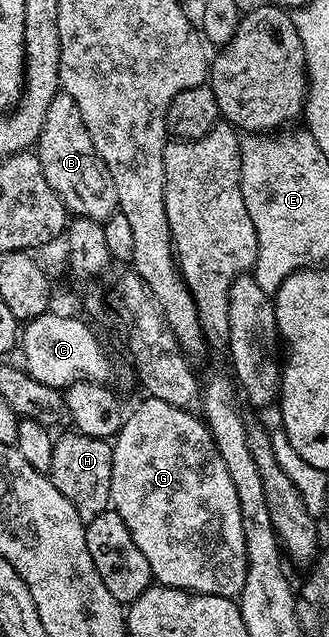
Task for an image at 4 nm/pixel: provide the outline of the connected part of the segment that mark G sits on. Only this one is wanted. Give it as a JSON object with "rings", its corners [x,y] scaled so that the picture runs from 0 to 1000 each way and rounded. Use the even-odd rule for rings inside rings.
{"rings":[[[444,622],[438,628],[441,631],[395,655],[389,650],[377,656],[368,677],[340,694],[343,738],[337,739],[337,777],[331,779],[337,797],[362,808],[362,815],[374,815],[374,821],[386,821],[386,834],[398,834],[398,846],[410,846],[410,859],[435,865],[435,873],[444,874],[447,885],[459,890],[474,917],[565,925],[574,931],[729,939],[739,915],[751,915],[751,859],[739,840],[739,815],[726,802],[726,777],[714,771],[714,758],[702,758],[702,746],[690,746],[690,727],[678,727],[635,673],[602,650],[571,648],[544,639],[520,639],[520,633],[495,633],[495,626]]]}

